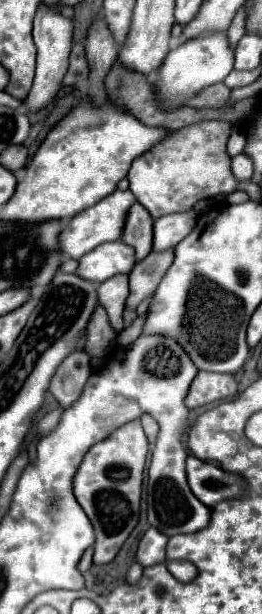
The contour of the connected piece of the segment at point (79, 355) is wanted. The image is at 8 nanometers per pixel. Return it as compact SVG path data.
M74 351L74 355L68 355L68 359L64 359L64 365L58 367L50 383L50 393L62 409L68 409L70 403L74 403L80 397L90 373L92 369L84 351Z

